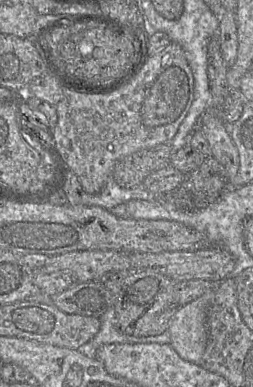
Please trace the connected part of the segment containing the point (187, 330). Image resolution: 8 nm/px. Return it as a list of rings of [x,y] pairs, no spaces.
[[[214,289],[194,301],[179,307],[172,316],[169,328],[170,345],[184,360],[199,364],[207,343],[207,311]]]

